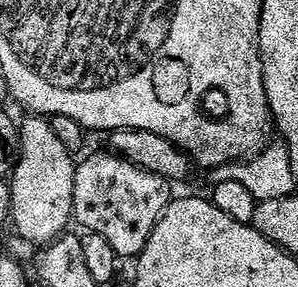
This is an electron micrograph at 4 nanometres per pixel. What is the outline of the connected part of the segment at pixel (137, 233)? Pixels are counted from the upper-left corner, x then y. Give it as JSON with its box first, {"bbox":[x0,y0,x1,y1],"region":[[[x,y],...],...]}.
{"bbox":[74,150,172,258],"region":[[[103,150],[74,169],[74,214],[75,225],[86,228],[89,234],[100,234],[119,258],[137,258],[144,250],[156,222],[164,214],[172,199],[171,181],[160,174],[152,174],[121,156]]]}

